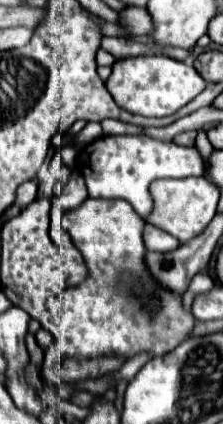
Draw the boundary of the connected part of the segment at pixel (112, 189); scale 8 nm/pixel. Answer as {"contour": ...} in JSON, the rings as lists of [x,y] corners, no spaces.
{"contour":[[[145,135],[101,137],[79,151],[75,167],[85,179],[89,197],[125,199],[143,219],[153,211],[153,197],[149,193],[151,181],[163,177],[203,175],[203,159],[195,147],[181,147],[173,141],[157,141]]]}

